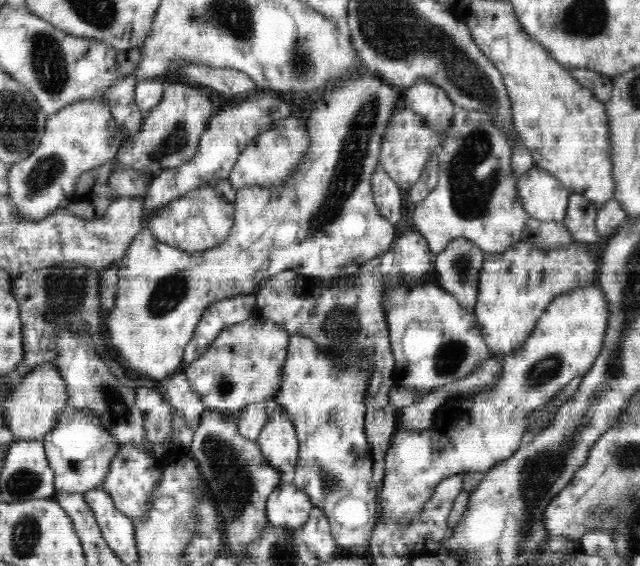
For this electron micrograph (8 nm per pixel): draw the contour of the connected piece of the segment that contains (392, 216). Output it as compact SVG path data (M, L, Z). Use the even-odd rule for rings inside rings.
M381 164L371 176L371 188L377 211L391 224L397 224L403 212L403 192L395 186L394 180L385 173Z

